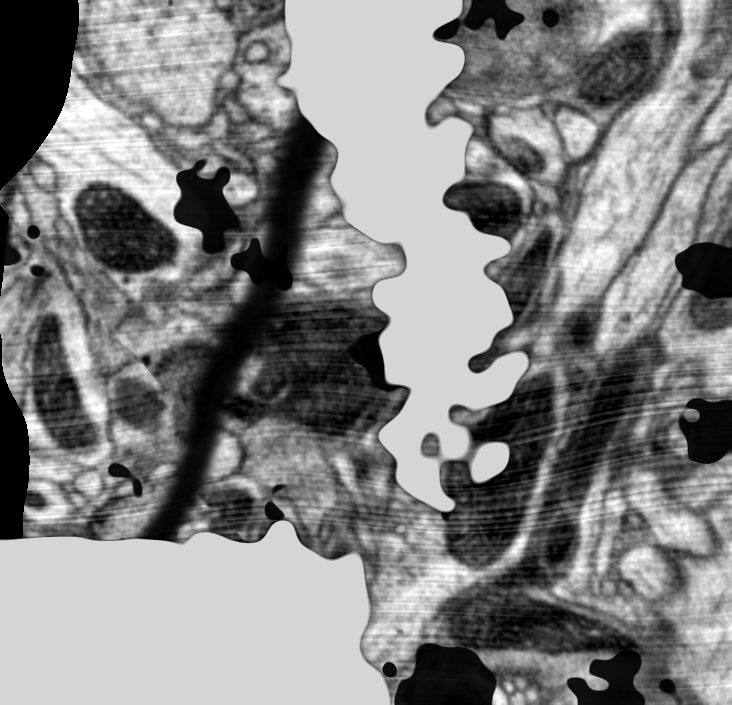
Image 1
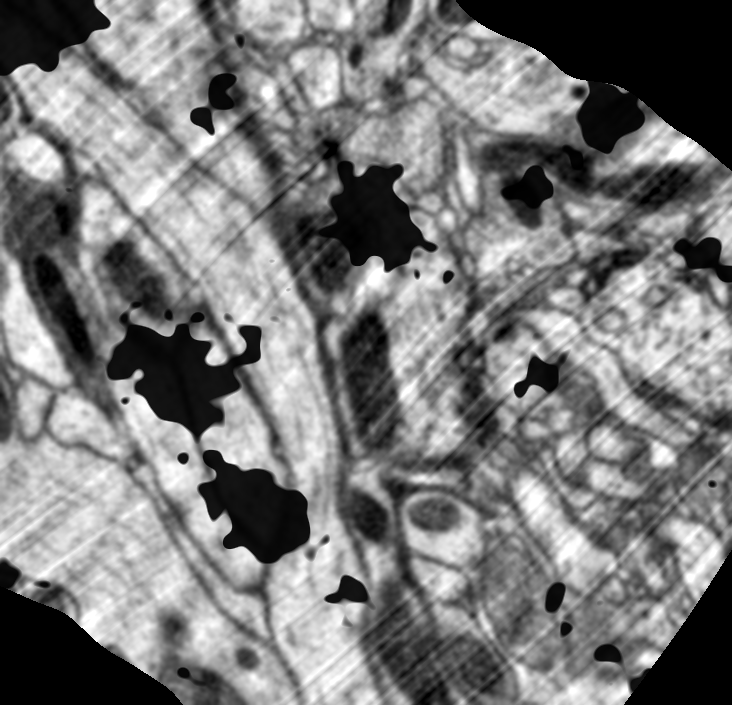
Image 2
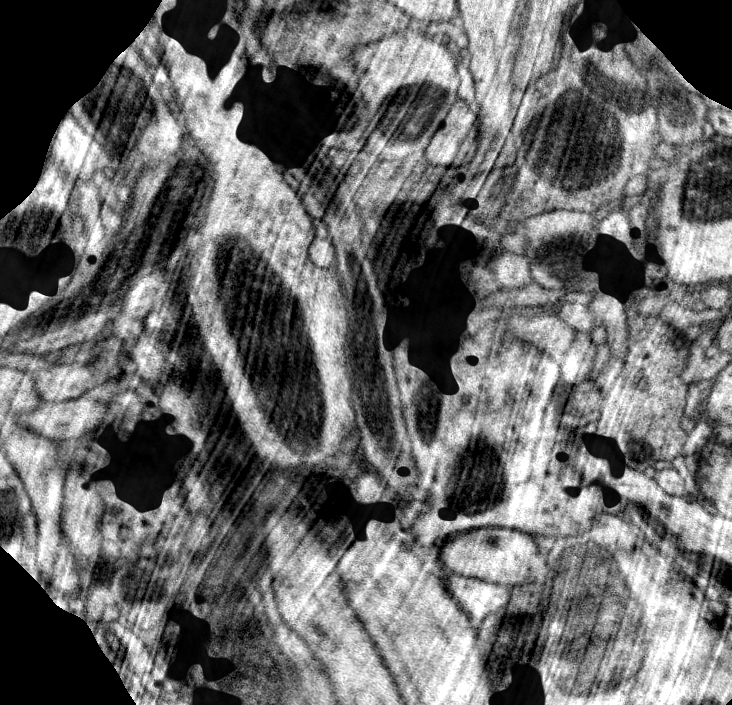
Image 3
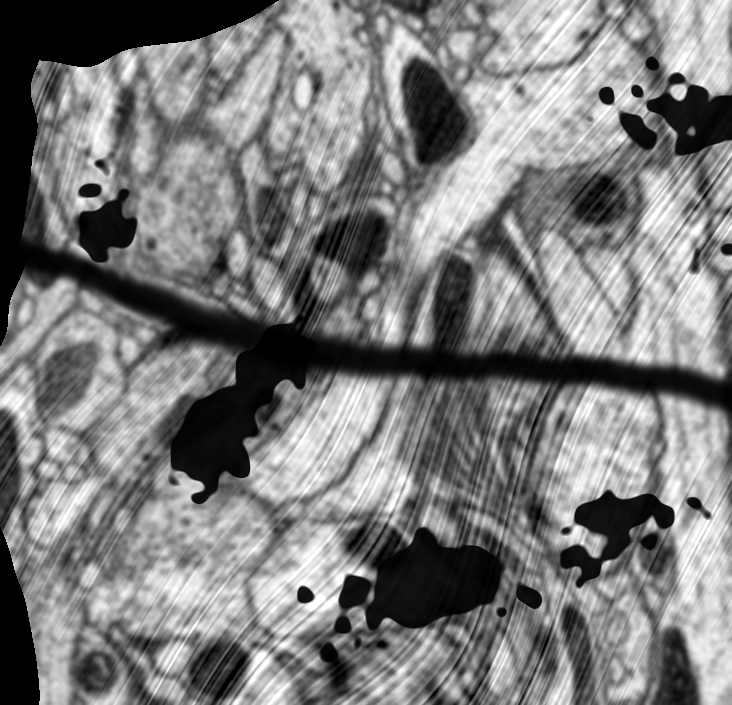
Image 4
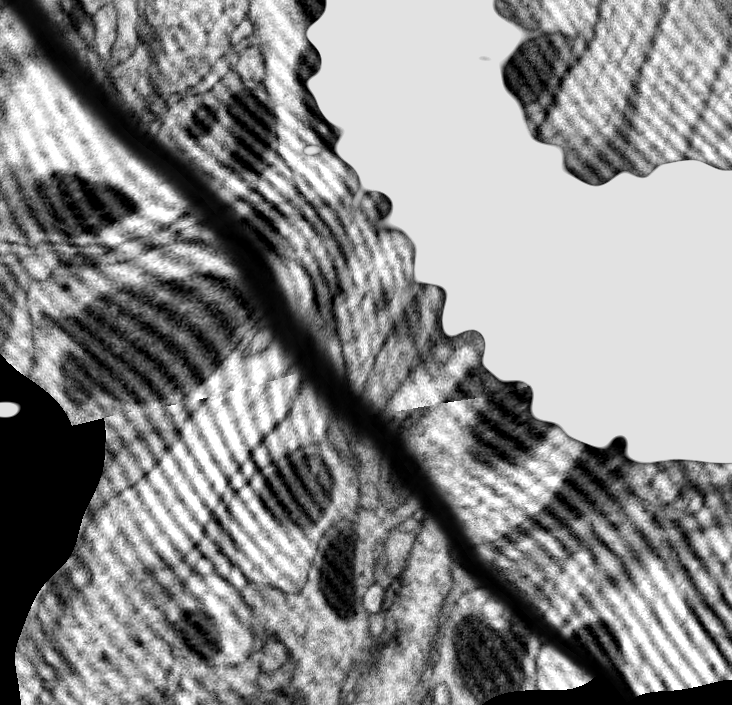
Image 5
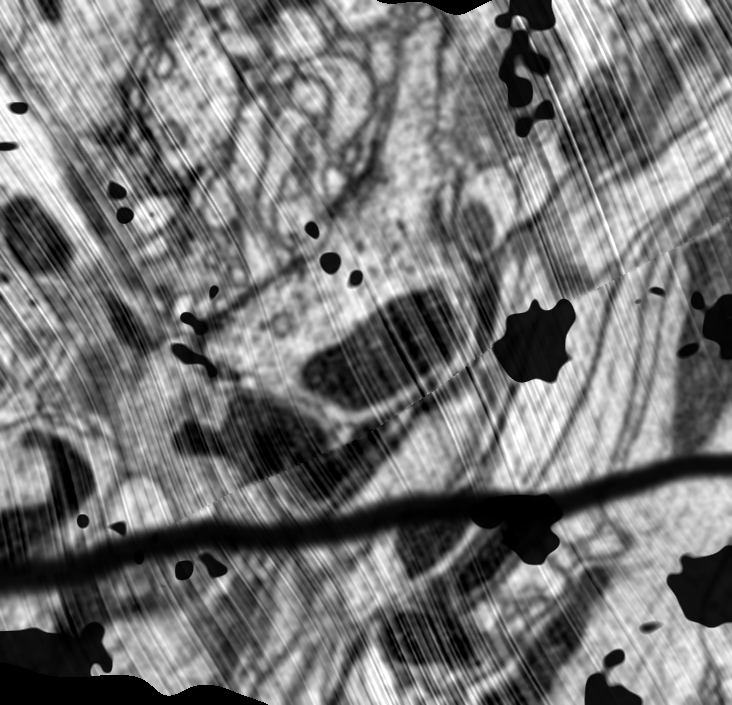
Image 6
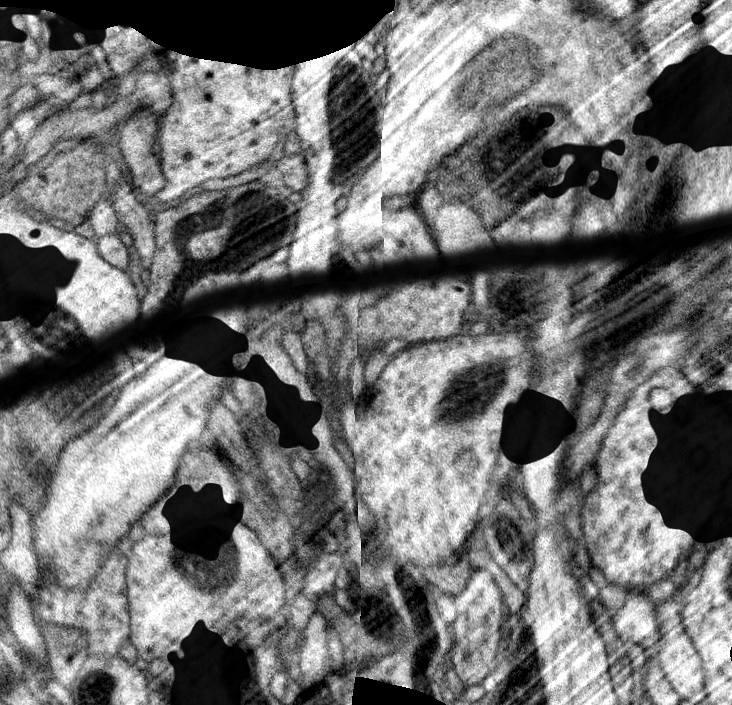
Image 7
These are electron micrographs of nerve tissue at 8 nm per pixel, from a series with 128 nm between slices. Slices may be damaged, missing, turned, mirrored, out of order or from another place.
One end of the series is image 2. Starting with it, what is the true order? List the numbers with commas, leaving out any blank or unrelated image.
2, 6, 1, 3, 5, 7, 4

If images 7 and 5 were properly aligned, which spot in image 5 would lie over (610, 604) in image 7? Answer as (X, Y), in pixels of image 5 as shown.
(712, 530)

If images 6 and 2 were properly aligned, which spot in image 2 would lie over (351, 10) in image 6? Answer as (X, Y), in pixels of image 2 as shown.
(639, 517)

